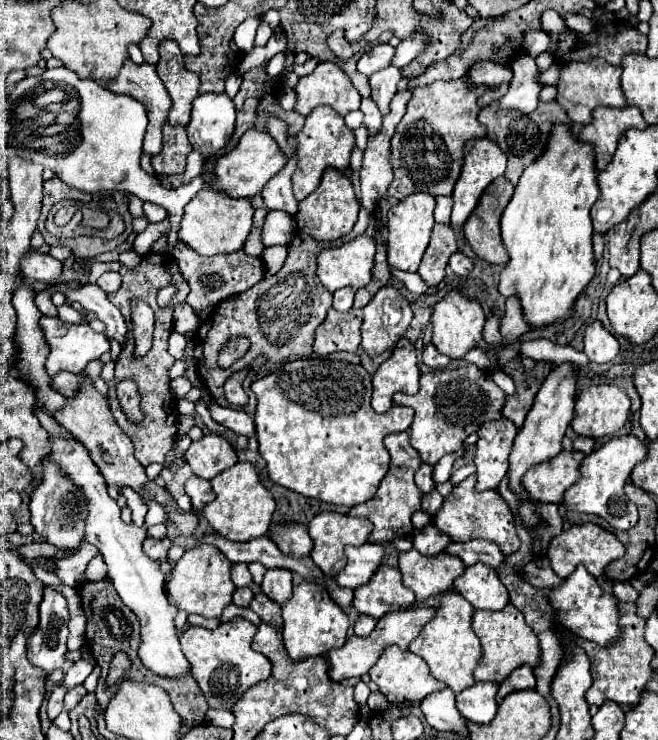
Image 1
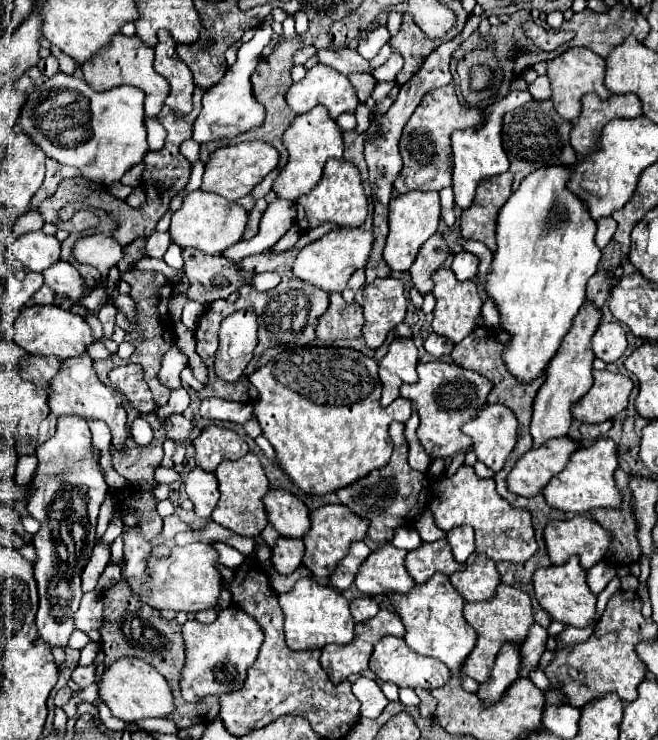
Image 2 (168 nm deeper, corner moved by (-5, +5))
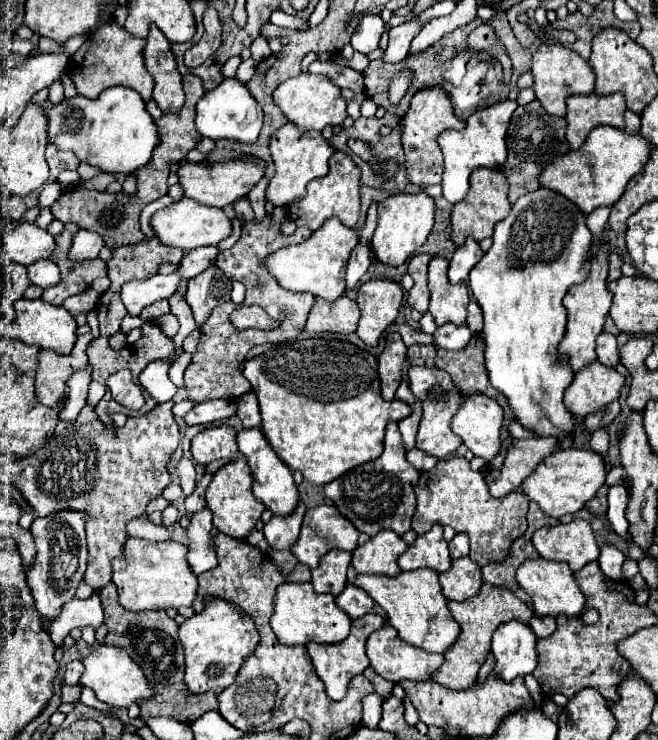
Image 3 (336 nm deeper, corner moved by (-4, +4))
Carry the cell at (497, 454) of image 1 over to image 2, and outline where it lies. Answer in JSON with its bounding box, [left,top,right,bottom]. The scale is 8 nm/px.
[462,405,518,473]

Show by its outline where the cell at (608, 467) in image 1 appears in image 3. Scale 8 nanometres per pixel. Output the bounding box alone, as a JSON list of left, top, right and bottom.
[521,450,605,518]

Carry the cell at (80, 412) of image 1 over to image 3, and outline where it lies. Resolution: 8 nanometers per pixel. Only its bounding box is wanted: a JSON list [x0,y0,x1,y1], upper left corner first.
[35,334,93,406]

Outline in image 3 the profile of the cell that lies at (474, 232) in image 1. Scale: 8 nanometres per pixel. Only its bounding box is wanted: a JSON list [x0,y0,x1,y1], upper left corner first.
[451,168,511,246]

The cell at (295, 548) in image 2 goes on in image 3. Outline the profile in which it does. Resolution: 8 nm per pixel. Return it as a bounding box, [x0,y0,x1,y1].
[263,502,307,550]

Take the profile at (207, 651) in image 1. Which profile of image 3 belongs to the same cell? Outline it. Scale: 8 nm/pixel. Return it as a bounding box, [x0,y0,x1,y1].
[179,598,259,694]

